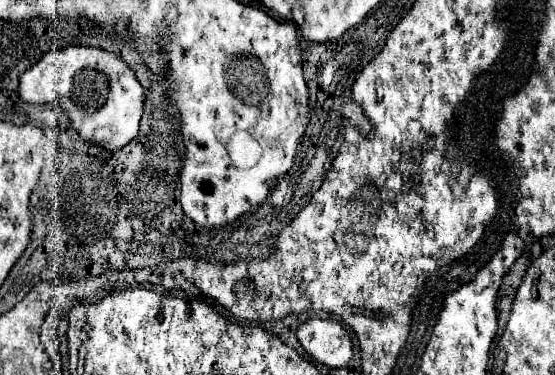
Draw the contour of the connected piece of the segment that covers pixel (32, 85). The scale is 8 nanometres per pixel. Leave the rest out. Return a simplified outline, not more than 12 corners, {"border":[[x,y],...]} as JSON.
{"border":[[69,45],[21,75],[87,143],[139,133],[143,87],[121,57]]}

